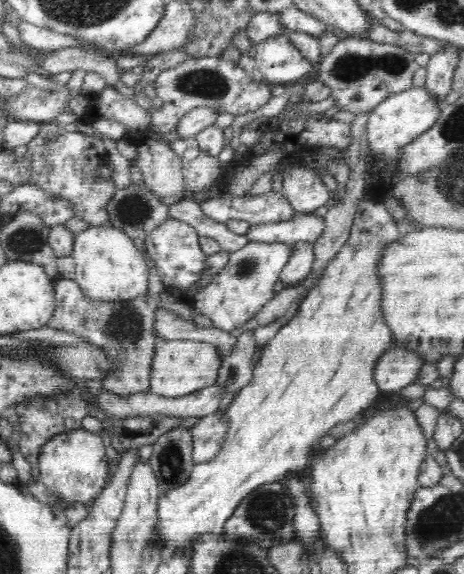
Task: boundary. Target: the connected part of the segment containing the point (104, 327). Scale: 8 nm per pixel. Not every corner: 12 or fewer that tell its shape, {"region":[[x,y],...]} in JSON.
{"region":[[54,280],[47,327],[84,337],[115,362],[102,388],[148,393],[156,298],[86,297]]}

